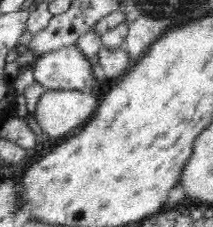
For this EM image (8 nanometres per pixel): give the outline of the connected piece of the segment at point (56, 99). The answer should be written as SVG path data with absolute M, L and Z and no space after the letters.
M46 90L37 101L34 116L44 137L64 138L75 127L87 123L96 112L98 103L91 92Z

